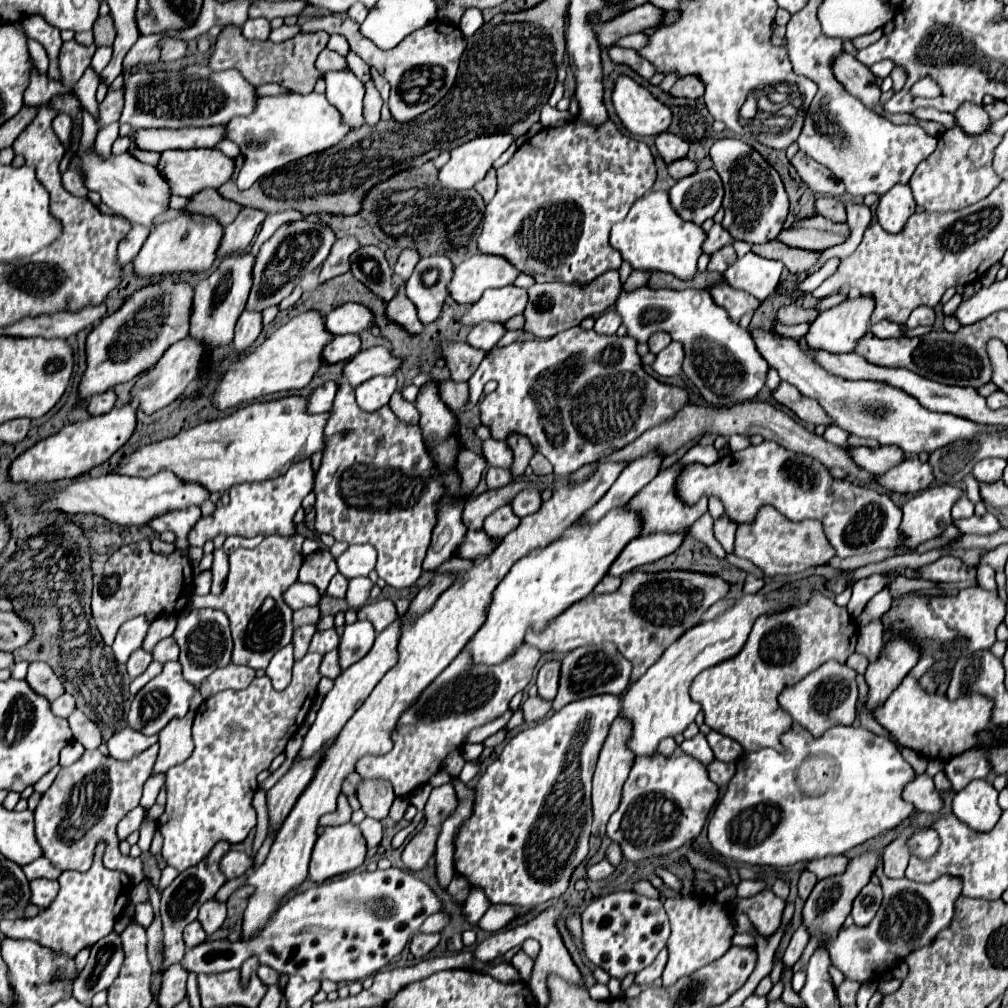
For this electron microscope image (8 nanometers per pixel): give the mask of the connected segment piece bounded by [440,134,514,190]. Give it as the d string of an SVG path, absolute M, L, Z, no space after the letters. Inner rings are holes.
M494 134L494 136L482 136L478 140L470 140L470 142L480 142L480 148L478 150L458 150L458 148L452 150L452 158L440 170L440 182L444 188L448 188L448 190L472 188L476 182L480 182L486 176L486 172L492 168L494 160L500 158L510 148L510 144L514 142L514 136L512 134Z

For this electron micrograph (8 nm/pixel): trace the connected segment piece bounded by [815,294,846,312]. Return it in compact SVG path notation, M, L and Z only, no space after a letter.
M834 294L834 295L828 296L826 298L823 298L822 300L817 301L815 310L818 312L824 311L826 309L829 309L841 303L844 299L846 299L846 296L842 294Z

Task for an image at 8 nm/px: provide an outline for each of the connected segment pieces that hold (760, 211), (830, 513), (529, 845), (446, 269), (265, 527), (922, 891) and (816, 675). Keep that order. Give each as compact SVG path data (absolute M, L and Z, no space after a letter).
M732 138L714 142L710 150L710 158L726 190L724 202L722 202L722 208L726 212L722 226L730 232L730 236L734 240L744 240L748 244L764 244L764 242L776 240L784 228L788 208L790 208L788 196L778 172L770 164L766 164L766 160L758 152L754 152L754 148Z
M764 440L760 446L726 454L712 466L688 464L678 480L678 496L686 502L698 502L702 494L718 496L726 514L736 524L754 522L762 506L776 508L792 522L806 518L820 520L826 538L840 558L872 552L878 548L894 550L898 540L902 540L898 536L902 510L886 494L854 484L852 480L832 478L828 468L818 460L790 452L768 440Z
M592 696L586 700L576 700L574 704L568 704L566 708L562 708L560 712L554 712L550 718L540 720L536 726L530 726L526 730L522 730L520 734L516 734L502 750L502 754L486 768L486 772L480 776L478 784L474 786L474 806L472 806L472 816L458 826L456 834L454 834L454 870L456 874L464 876L468 880L468 884L472 888L482 888L486 898L490 900L490 904L514 904L514 906L538 906L542 902L560 898L572 878L572 872L576 870L576 866L580 866L586 856L588 856L588 840L590 840L590 828L592 828L592 802L590 802L590 790L592 790L592 774L598 762L598 754L602 750L602 744L608 736L610 724L616 720L616 716L620 714L620 696Z
M446 256L420 258L410 280L406 282L406 296L414 302L418 320L424 326L434 322L442 310L452 268L454 266Z
M300 460L290 466L290 470L278 478L254 482L254 484L236 484L230 488L230 504L216 508L210 516L202 516L198 524L190 530L188 544L190 546L204 546L206 540L212 540L218 534L226 536L256 536L256 534L278 534L290 536L294 534L292 518L300 508L304 496L308 496L314 488L314 470L310 460Z
M882 874L880 880L884 890L884 902L868 926L854 924L850 928L840 928L838 936L834 940L828 940L826 944L824 936L810 936L804 954L812 956L818 946L824 946L828 950L832 966L838 968L846 978L856 982L878 980L880 974L886 974L890 968L894 968L896 962L904 960L914 948L930 944L930 940L934 940L934 936L950 924L954 916L954 900L960 896L958 880L942 876L930 884L922 884L908 878L892 880Z
M830 660L822 664L818 670L810 672L802 682L796 682L794 686L786 688L778 696L778 704L790 712L792 720L802 724L806 730L810 730L814 736L822 736L826 728L832 726L850 726L856 718L856 702L858 702L858 684L856 684L858 672L848 668L846 664L838 664L836 660Z

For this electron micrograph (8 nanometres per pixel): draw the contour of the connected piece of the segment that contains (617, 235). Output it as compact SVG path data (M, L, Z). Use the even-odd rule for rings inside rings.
M664 190L648 192L634 202L628 216L618 222L610 232L610 246L622 254L634 270L646 272L668 272L678 278L690 278L696 272L696 262L702 254L702 242L706 232L690 222L684 222L670 206L668 194Z

